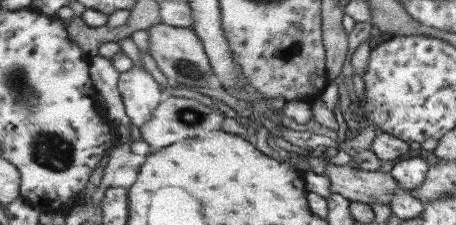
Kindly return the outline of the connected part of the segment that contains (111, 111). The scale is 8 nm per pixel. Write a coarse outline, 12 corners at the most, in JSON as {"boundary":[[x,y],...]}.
{"boundary":[[96,54],[89,73],[108,120],[130,126],[117,86],[120,72]]}

